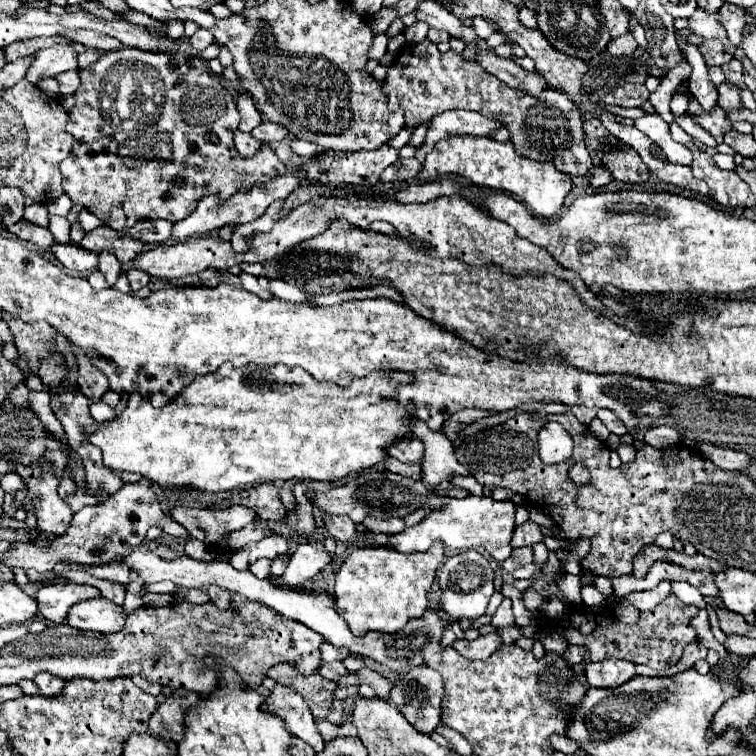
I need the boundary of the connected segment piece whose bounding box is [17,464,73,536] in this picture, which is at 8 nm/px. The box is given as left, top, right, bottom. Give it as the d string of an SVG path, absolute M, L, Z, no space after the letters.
M17 466L17 472L29 486L23 510L37 516L37 528L47 534L63 536L71 524L73 512L67 502L57 494L59 478L53 476L47 466Z

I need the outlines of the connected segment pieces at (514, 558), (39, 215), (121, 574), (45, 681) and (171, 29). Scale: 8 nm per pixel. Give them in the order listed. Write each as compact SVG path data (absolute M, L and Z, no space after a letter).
M532 547L519 548L519 550L513 550L513 552L511 552L511 556L503 562L503 568L505 568L507 572L513 572L513 570L515 570L515 568L519 568L519 566L525 566L525 564L533 563L533 560Z
M31 204L25 208L25 216L23 216L27 222L31 224L37 224L37 226L47 226L47 220L49 220L49 212L47 212L47 206L45 204Z
M109 562L109 564L101 564L101 566L91 566L87 568L87 572L93 578L99 580L111 580L111 582L119 582L124 586L129 585L129 570L125 570L125 566L121 566L119 562Z
M42 672L34 678L35 684L37 684L41 695L46 697L57 696L64 688L65 680L57 676L53 676L48 672Z
M165 20L165 34L171 38L175 38L175 40L181 40L183 38L183 24L185 22L181 22L181 20Z

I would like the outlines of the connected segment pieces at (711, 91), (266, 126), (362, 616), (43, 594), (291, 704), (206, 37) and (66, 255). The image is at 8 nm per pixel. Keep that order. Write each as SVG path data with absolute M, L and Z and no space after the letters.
M679 38L677 40L679 48L683 48L685 52L685 60L691 64L693 68L693 74L691 74L691 80L689 80L689 90L693 94L693 98L699 100L699 104L707 110L707 112L713 112L713 108L717 106L717 88L715 84L709 80L709 74L707 74L707 66L705 66L705 60L701 58L699 50L691 44L687 44L685 38Z
M263 122L251 134L261 142L273 142L273 140L285 140L289 136L289 130L275 122Z
M435 542L427 552L403 554L393 546L363 546L341 564L335 582L335 604L349 630L357 636L371 630L393 634L411 618L427 610L427 592L443 562L443 544Z
M51 582L39 588L37 602L39 602L39 612L43 614L45 620L53 624L63 624L73 604L91 600L97 596L99 596L99 590L93 586L81 586L71 582Z
M277 684L277 688L267 698L263 710L271 712L273 716L279 716L287 732L305 740L315 752L321 752L325 748L325 742L315 726L313 714L307 710L305 700L295 690Z
M197 30L191 38L189 38L189 42L191 42L191 46L197 50L197 52L201 52L201 50L205 50L209 44L213 44L215 42L215 38L213 38L213 34L209 32L209 30Z
M55 242L51 246L51 252L55 254L55 258L73 272L89 272L89 270L97 270L97 254L81 250L79 246L73 244L59 244Z

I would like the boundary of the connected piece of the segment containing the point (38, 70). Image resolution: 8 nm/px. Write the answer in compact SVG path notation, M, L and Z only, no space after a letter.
M57 44L35 54L35 62L25 78L37 84L43 78L53 78L67 70L77 70L77 50L73 44Z

